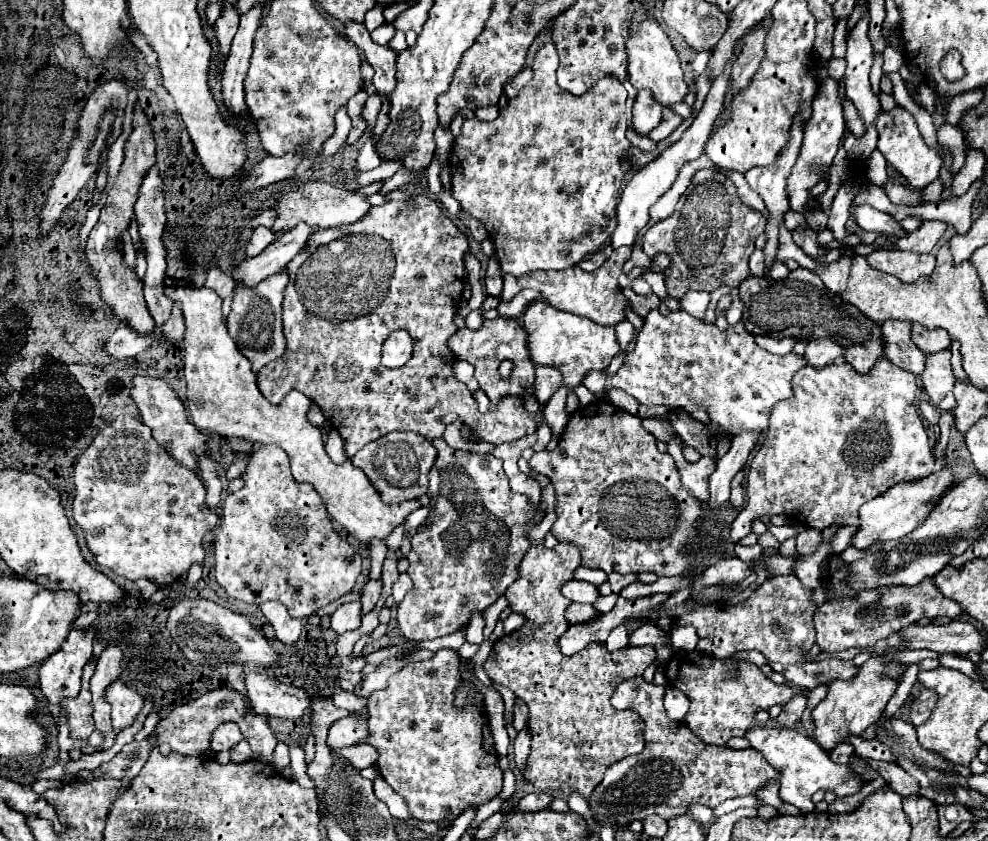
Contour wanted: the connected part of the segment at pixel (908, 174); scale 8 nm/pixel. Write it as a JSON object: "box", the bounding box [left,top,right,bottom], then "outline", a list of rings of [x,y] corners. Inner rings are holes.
{"box":[877,106,941,190],"outline":[[[895,106],[889,112],[881,112],[877,122],[877,132],[879,132],[879,142],[877,142],[877,150],[885,156],[887,164],[893,166],[915,190],[923,190],[927,184],[931,184],[933,180],[939,178],[939,168],[941,168],[941,158],[939,154],[929,148],[915,124],[915,118],[901,106]]]}

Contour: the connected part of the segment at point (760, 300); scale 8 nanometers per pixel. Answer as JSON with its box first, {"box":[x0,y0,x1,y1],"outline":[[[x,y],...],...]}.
{"box":[739,268,885,374],"outline":[[[805,268],[793,270],[785,280],[765,280],[757,276],[749,276],[739,286],[739,296],[745,302],[743,322],[747,330],[753,334],[769,334],[769,336],[795,336],[795,338],[825,338],[833,336],[841,342],[847,352],[845,360],[861,374],[867,374],[879,358],[885,356],[885,342],[881,342],[881,326],[859,314],[853,306],[841,302],[837,294],[833,294],[821,278]]]}

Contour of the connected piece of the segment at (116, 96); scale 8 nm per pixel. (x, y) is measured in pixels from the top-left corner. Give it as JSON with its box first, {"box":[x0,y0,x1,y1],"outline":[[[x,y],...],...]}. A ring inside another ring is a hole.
{"box":[39,80,127,234],"outline":[[[109,80],[101,86],[97,86],[95,92],[87,98],[85,110],[83,110],[81,120],[79,120],[79,134],[73,140],[67,162],[59,170],[59,174],[57,174],[49,194],[47,194],[45,206],[39,214],[41,216],[41,234],[51,232],[51,228],[59,222],[61,212],[73,202],[73,198],[85,186],[85,182],[107,162],[107,152],[109,152],[111,144],[115,142],[115,138],[121,134],[125,106],[127,106],[127,88],[125,88],[123,80]]]}

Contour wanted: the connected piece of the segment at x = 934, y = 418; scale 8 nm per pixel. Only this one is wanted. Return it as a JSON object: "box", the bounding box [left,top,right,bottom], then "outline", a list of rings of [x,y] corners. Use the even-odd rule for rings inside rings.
{"box":[919,402,939,424],"outline":[[[921,402],[919,404],[919,410],[921,410],[921,414],[923,414],[923,418],[927,420],[927,422],[931,422],[931,424],[937,424],[939,422],[939,412],[937,412],[937,408],[931,404],[931,402]]]}

